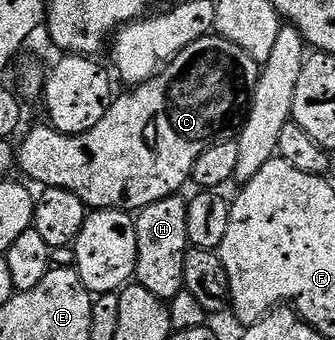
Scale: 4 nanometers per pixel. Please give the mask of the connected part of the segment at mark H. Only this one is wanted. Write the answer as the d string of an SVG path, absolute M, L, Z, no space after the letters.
M174 195L159 203L151 203L143 207L135 217L135 239L137 240L136 284L147 287L151 295L166 303L179 295L185 287L185 255L189 252L189 236L187 235L186 198Z

